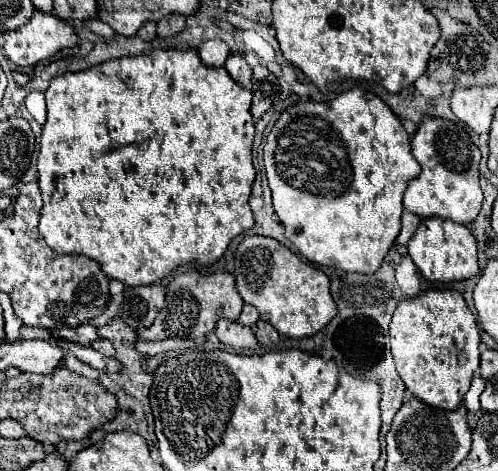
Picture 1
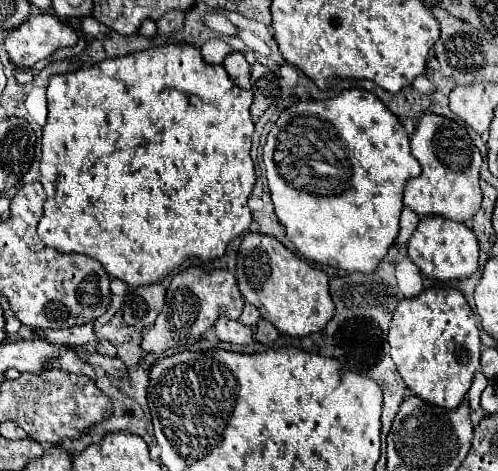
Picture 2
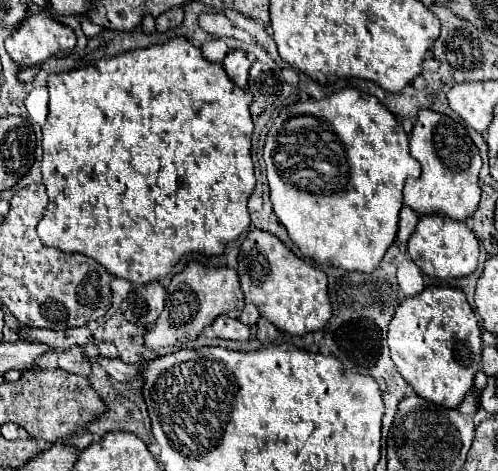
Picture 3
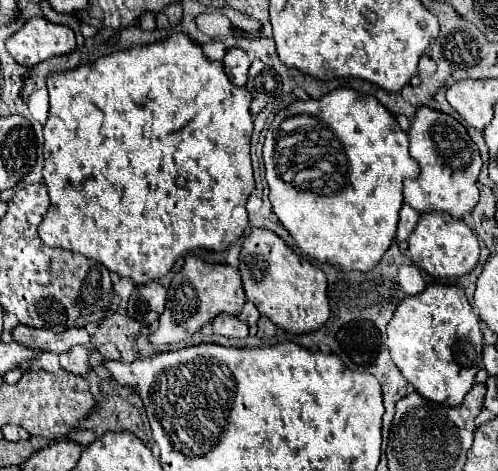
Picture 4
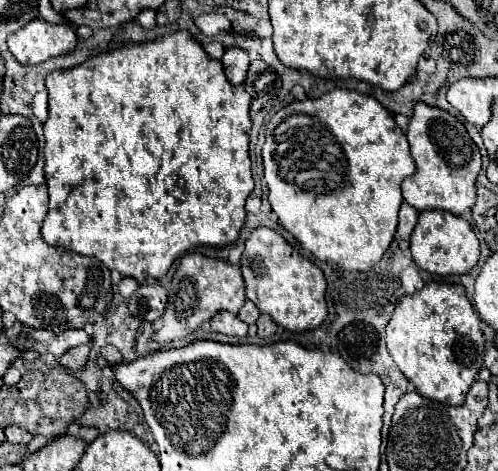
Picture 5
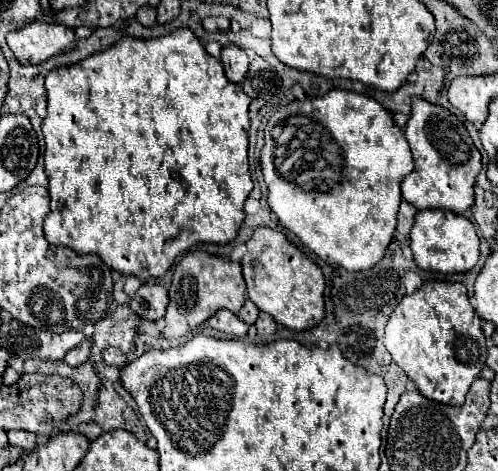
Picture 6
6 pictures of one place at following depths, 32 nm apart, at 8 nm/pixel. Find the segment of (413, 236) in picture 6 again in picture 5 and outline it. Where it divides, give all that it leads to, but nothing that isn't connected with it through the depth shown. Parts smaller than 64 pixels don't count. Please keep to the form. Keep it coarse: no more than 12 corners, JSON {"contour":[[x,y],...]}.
{"contour":[[424,210],[410,234],[418,268],[466,274],[480,256],[468,220]]}

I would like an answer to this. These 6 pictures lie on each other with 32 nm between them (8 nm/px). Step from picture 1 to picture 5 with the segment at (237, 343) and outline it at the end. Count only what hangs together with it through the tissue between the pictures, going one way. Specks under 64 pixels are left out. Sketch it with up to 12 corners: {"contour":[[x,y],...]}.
{"contour":[[218,312],[210,326],[214,332],[244,338],[248,324],[232,312]]}

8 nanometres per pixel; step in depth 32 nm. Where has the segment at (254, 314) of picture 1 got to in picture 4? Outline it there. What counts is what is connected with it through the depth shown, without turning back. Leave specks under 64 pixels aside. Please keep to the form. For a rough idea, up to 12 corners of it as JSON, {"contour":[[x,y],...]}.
{"contour":[[246,302],[238,314],[248,326],[258,322],[260,312],[252,302]]}

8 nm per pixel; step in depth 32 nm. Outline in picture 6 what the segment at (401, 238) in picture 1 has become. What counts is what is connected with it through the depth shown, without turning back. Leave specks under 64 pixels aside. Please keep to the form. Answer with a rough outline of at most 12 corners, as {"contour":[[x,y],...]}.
{"contour":[[402,200],[396,230],[402,236],[410,234],[416,208]]}

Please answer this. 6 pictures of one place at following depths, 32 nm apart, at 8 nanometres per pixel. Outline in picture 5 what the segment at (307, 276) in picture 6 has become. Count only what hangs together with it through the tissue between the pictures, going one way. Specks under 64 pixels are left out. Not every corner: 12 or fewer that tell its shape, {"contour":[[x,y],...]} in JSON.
{"contour":[[272,228],[246,240],[246,296],[292,332],[326,318],[322,270]]}

